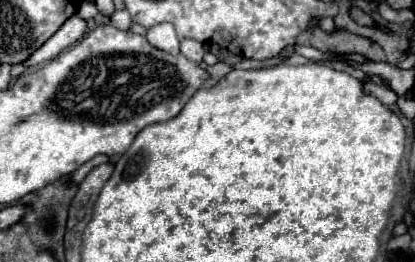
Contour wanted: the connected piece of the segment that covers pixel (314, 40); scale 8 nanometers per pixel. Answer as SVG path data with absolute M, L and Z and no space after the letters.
M311 28L311 30L297 36L297 44L313 46L321 52L333 52L333 54L361 54L373 62L385 60L385 52L381 50L379 44L375 44L367 38L349 34L345 30L337 30L333 34L327 34L321 28Z

